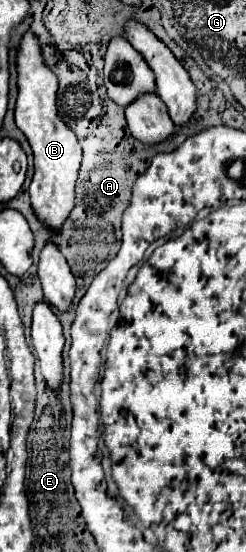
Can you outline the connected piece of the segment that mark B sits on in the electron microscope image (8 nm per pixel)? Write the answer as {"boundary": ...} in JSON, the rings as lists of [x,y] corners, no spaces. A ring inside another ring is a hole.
{"boundary":[[[26,33],[18,51],[18,101],[16,101],[16,125],[28,137],[34,151],[34,179],[30,183],[30,201],[38,219],[58,229],[74,207],[74,183],[78,177],[82,149],[76,135],[62,123],[56,111],[56,75],[42,63],[38,39]]]}

